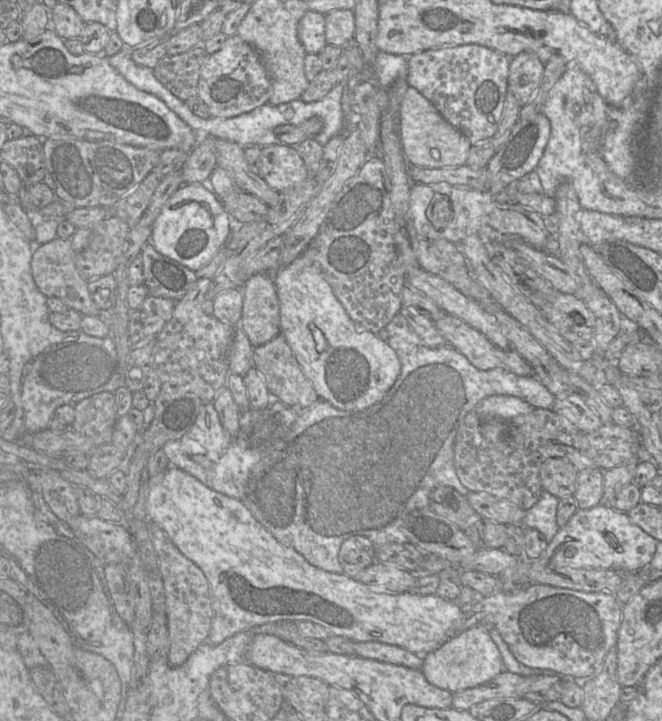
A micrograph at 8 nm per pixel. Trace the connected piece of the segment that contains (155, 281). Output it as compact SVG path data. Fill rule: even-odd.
M150 242L143 246L140 258L148 296L179 300L197 280L195 272L160 254Z

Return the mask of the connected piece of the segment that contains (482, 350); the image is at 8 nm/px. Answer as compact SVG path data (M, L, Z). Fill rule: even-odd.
M444 313L443 316L435 322L435 326L445 338L447 344L462 353L469 362L479 370L491 370L501 368L519 376L534 375L531 365L513 349L502 350L497 348L482 333L462 321L461 319Z

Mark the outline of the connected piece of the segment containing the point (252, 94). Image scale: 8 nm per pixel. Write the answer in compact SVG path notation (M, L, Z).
M239 35L228 36L222 47L209 54L201 67L197 96L208 106L212 117L230 118L268 103L270 78L258 51Z

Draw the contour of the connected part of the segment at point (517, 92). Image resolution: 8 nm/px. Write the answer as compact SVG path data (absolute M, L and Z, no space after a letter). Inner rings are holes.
M523 52L510 59L508 92L524 106L535 95L545 64L532 52Z

